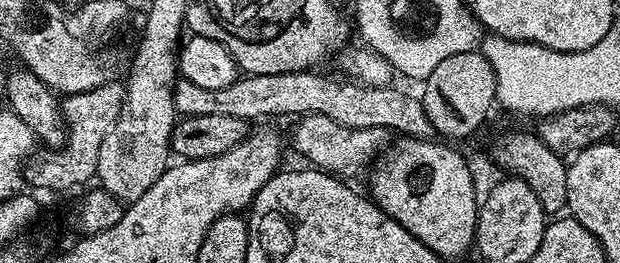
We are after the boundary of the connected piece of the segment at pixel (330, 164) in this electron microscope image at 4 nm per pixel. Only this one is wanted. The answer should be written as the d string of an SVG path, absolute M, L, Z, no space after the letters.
M302 115L293 127L293 147L305 159L310 159L314 168L327 171L346 181L361 171L361 162L372 160L390 142L390 132L383 129L351 129L331 121L331 117L322 115Z

